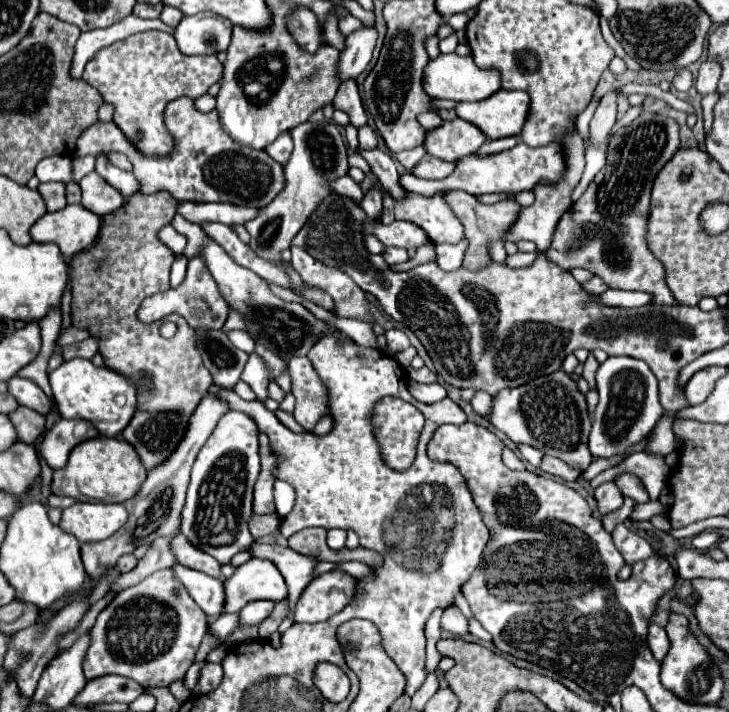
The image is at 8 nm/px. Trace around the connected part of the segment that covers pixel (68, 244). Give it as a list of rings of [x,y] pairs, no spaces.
[[[68,204],[60,212],[44,214],[30,230],[34,242],[54,242],[64,256],[72,256],[88,248],[100,230],[100,216],[88,212],[80,204]]]

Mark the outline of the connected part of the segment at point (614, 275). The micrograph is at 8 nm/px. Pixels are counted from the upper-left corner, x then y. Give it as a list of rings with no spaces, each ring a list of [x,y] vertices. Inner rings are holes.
[[[642,112],[634,120],[634,128],[618,130],[606,148],[608,164],[594,176],[588,190],[582,194],[582,198],[560,218],[554,240],[550,248],[546,250],[546,256],[556,262],[560,268],[572,270],[572,268],[586,268],[600,276],[608,288],[620,288],[620,290],[640,290],[648,292],[652,296],[652,304],[678,304],[674,294],[670,292],[666,284],[666,268],[664,264],[652,256],[648,244],[646,244],[646,224],[650,214],[650,192],[656,174],[664,168],[664,164],[680,150],[680,138],[678,138],[678,122],[654,112]]]

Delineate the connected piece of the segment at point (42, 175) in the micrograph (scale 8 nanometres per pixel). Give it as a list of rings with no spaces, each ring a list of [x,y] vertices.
[[[50,156],[38,162],[36,166],[36,178],[40,182],[72,182],[72,160],[70,156]]]

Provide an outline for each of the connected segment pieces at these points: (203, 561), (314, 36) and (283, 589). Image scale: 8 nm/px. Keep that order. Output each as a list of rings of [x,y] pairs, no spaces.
[[[176,536],[172,540],[172,550],[178,558],[178,562],[186,568],[192,568],[192,570],[198,570],[198,572],[204,572],[212,578],[218,578],[218,580],[226,580],[220,572],[220,564],[216,560],[212,560],[212,556],[208,556],[206,552],[200,552],[196,548],[192,548],[192,544],[188,544],[188,540],[184,540],[184,536]]]
[[[306,6],[296,8],[296,10],[288,16],[286,24],[288,24],[288,32],[292,34],[292,38],[296,40],[296,44],[298,44],[300,48],[304,48],[306,52],[312,54],[312,52],[316,52],[322,44],[326,44],[324,34],[322,34],[322,26],[320,26],[316,14],[314,14],[310,8],[306,8]]]
[[[252,558],[240,568],[234,576],[224,582],[226,588],[226,614],[240,612],[252,600],[272,600],[280,602],[288,596],[288,586],[284,576],[270,560]]]

